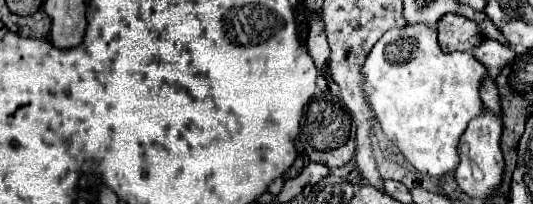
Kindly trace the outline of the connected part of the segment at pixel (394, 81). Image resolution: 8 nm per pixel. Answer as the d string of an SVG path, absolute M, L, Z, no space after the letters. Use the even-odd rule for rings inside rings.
M408 24L404 28L388 30L368 52L360 74L364 76L362 88L368 96L368 104L384 132L384 136L404 154L404 158L422 174L442 176L456 168L458 138L466 130L468 122L482 112L482 100L478 94L480 78L486 68L468 52L442 52L436 42L436 30L424 24Z

